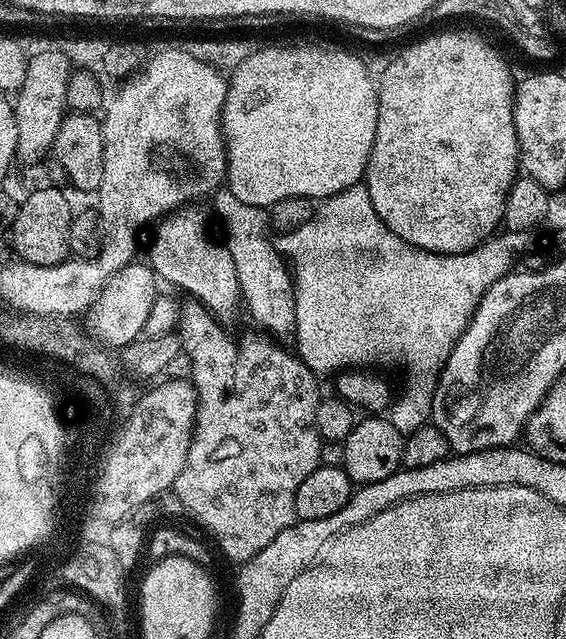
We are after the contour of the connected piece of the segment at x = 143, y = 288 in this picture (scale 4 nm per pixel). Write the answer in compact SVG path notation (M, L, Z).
M133 262L108 281L108 287L86 313L86 328L99 343L114 350L123 350L144 336L146 318L154 307L158 295L155 272L144 262Z

